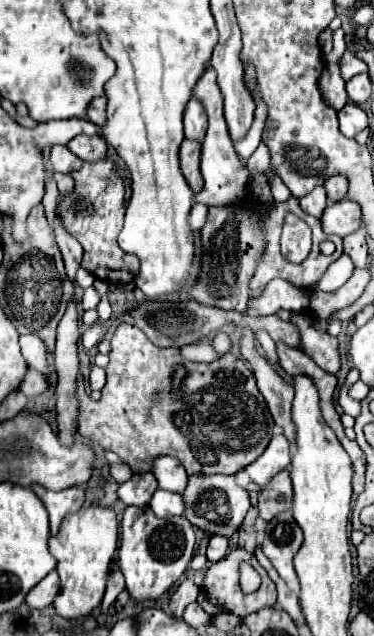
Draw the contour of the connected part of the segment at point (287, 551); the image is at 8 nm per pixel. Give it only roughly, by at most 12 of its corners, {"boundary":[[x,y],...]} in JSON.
{"boundary":[[285,511],[267,523],[261,543],[277,573],[297,581],[293,555],[303,535]]}

